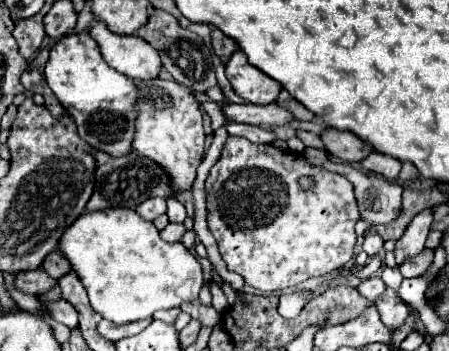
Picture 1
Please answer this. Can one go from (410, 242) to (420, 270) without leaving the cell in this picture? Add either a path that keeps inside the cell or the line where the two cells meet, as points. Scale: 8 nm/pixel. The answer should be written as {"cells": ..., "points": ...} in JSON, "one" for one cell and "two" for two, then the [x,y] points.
{"cells":"two","points":[[399,266],[401,266],[401,264],[403,264],[403,262],[407,258],[416,256],[417,254],[419,254],[419,252],[422,252],[426,248]]}

